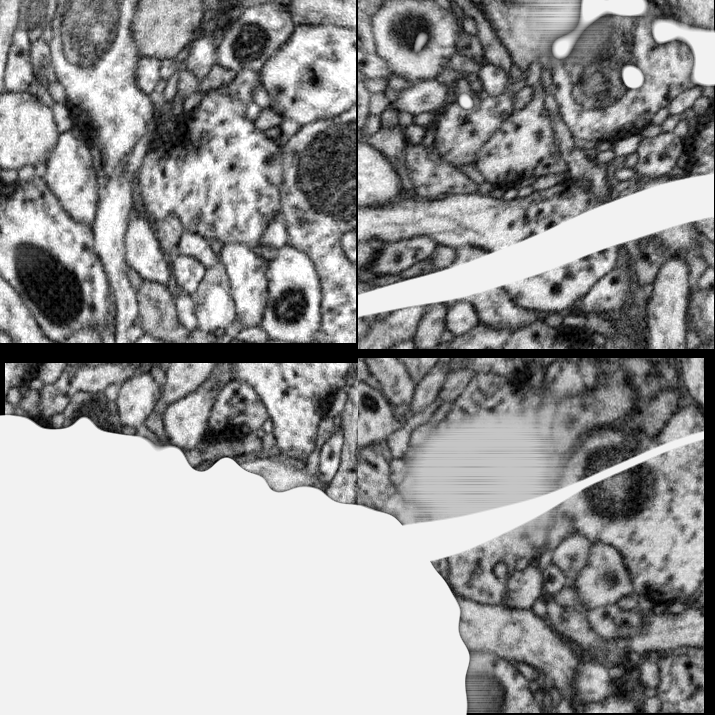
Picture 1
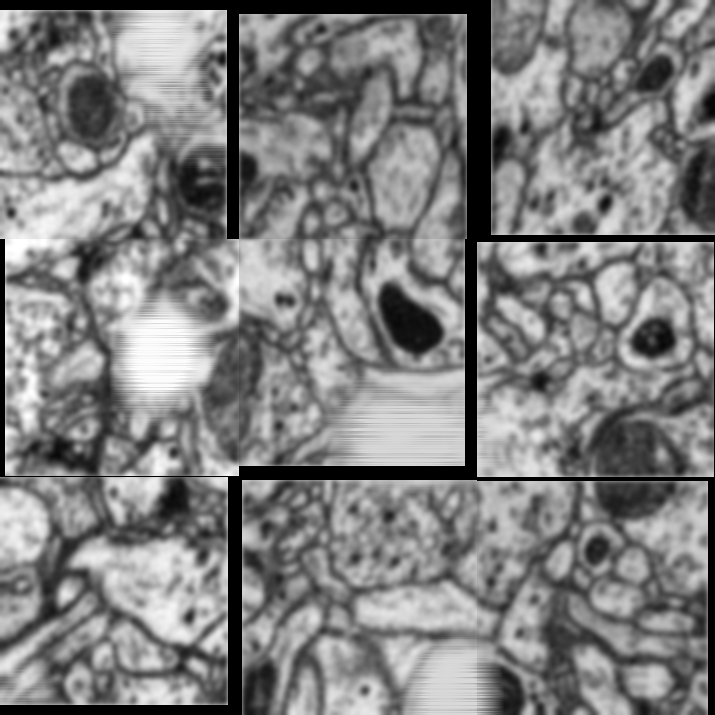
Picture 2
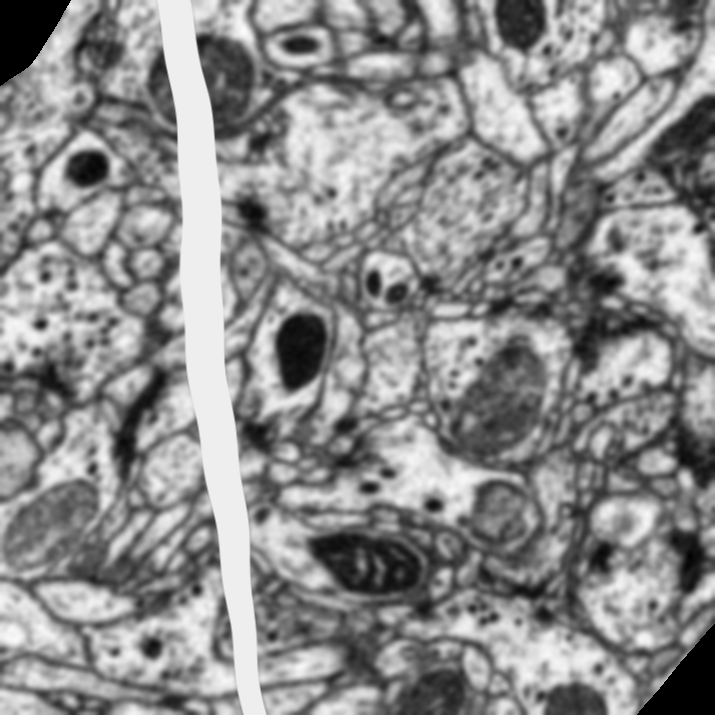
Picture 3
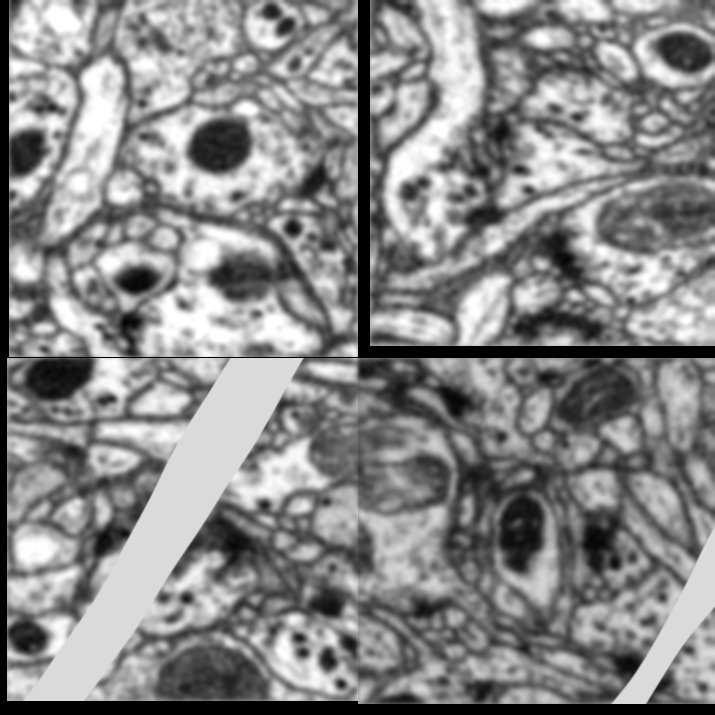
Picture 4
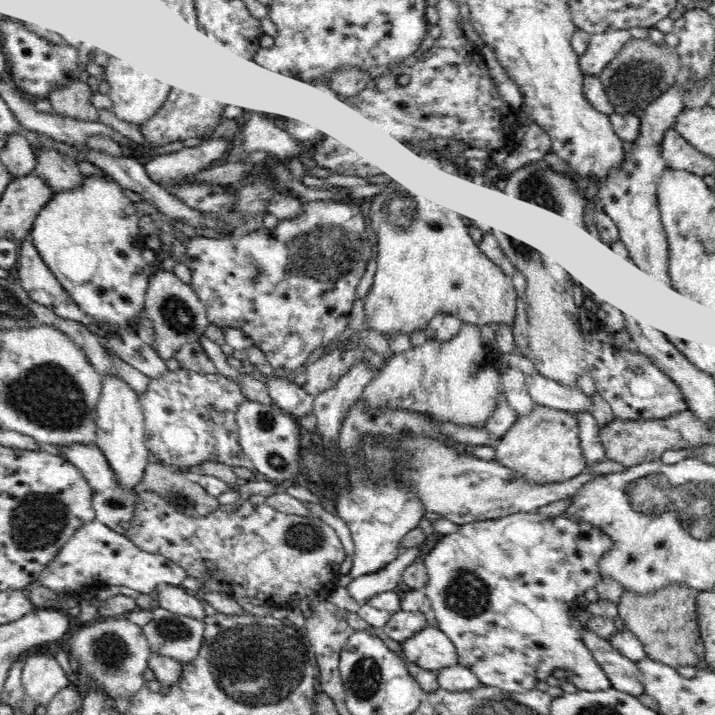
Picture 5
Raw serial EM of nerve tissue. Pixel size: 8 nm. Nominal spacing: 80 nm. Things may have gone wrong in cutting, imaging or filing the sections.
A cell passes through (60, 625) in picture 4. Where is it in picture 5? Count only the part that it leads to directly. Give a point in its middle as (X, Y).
(375, 686)

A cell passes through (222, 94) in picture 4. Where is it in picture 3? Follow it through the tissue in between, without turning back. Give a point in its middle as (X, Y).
(398, 181)

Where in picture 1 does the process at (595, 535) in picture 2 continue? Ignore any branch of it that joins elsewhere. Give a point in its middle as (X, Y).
(570, 556)

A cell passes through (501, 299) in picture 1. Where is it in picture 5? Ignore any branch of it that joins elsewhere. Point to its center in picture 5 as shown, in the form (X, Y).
(23, 198)

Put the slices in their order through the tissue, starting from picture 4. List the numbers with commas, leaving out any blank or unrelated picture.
4, 1, 3, 2, 5

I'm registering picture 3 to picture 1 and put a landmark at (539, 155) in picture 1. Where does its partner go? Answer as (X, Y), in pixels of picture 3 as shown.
(614, 340)

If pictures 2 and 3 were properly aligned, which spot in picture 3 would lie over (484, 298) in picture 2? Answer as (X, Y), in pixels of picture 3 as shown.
(230, 324)

